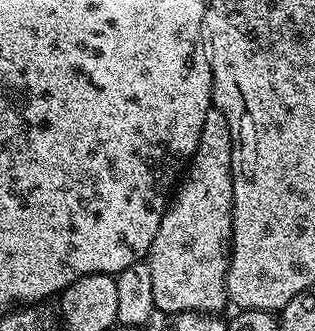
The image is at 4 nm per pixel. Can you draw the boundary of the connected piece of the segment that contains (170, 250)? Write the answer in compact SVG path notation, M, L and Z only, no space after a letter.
M211 109L208 117L204 117L204 129L200 129L200 141L194 151L194 157L185 168L180 186L173 192L172 202L167 206L164 217L160 221L160 229L156 229L156 237L150 246L148 262L154 286L154 306L163 312L218 313L223 310L222 306L227 306L226 274L230 264L230 238L232 237L230 214L234 208L232 161L235 150L236 140L224 113Z

